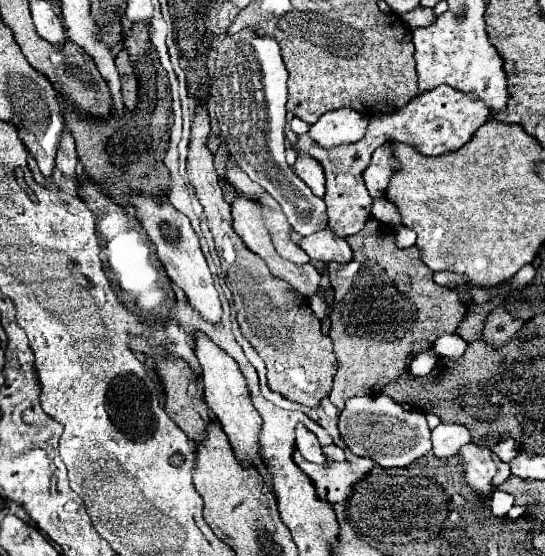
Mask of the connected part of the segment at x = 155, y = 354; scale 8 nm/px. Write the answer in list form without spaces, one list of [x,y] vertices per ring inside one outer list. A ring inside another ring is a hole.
[[[132,336],[130,338],[130,350],[136,354],[144,354],[150,356],[154,360],[154,366],[158,370],[158,376],[162,380],[164,386],[164,410],[168,412],[168,416],[188,434],[188,438],[192,438],[194,442],[200,442],[204,436],[204,428],[210,420],[210,410],[204,402],[204,394],[202,394],[202,380],[198,374],[194,374],[194,370],[188,366],[186,360],[172,356],[170,352],[166,352],[162,346],[152,346],[146,338],[142,336]]]

